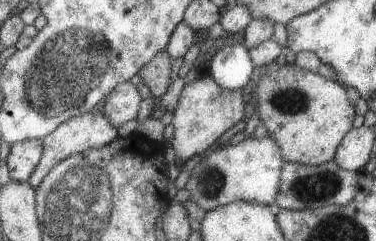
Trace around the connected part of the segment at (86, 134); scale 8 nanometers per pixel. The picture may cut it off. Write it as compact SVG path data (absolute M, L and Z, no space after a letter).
M102 111L96 113L86 112L85 114L74 116L63 121L58 128L41 139L43 142L43 155L39 163L36 164L35 171L28 177L28 183L35 189L43 180L43 177L47 175L48 171L65 157L89 149L101 148L103 145L114 140L116 136L116 128L109 122L109 119Z

